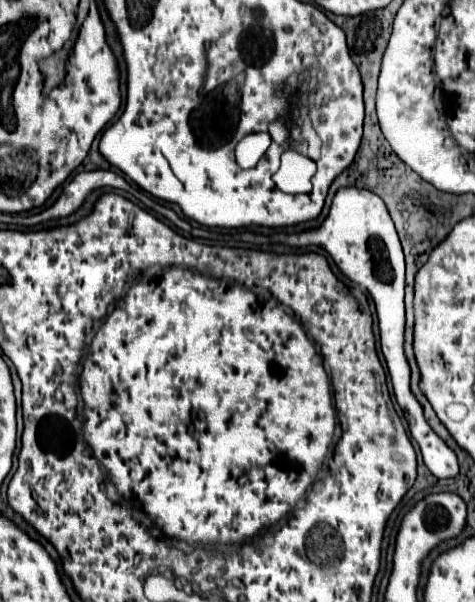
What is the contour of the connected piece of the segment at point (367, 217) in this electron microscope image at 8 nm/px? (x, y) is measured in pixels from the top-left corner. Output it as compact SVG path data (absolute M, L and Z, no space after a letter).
M347 187L337 191L331 211L321 227L305 231L299 234L287 234L275 232L269 235L262 235L252 231L239 231L239 241L258 246L265 244L284 244L290 247L307 248L311 245L322 247L331 255L339 271L355 285L361 285L369 291L369 295L375 301L377 317L379 317L379 331L381 331L381 351L385 355L391 383L395 389L395 397L399 407L405 411L405 419L409 423L409 431L413 439L419 443L421 455L429 471L439 477L455 477L459 473L459 461L455 451L429 427L423 407L419 405L417 397L411 391L411 367L403 349L405 343L405 259L403 249L395 231L395 225L389 217L389 211L381 197L367 189L355 189Z

